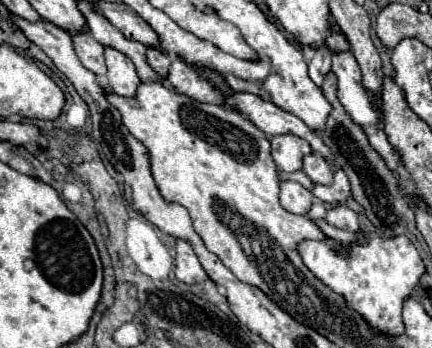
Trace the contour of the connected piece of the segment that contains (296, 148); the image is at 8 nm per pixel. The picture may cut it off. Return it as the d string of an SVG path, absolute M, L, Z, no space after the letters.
M284 134L284 136L272 138L272 158L274 158L278 170L284 170L284 172L300 170L302 158L310 152L312 152L310 144L300 136Z

